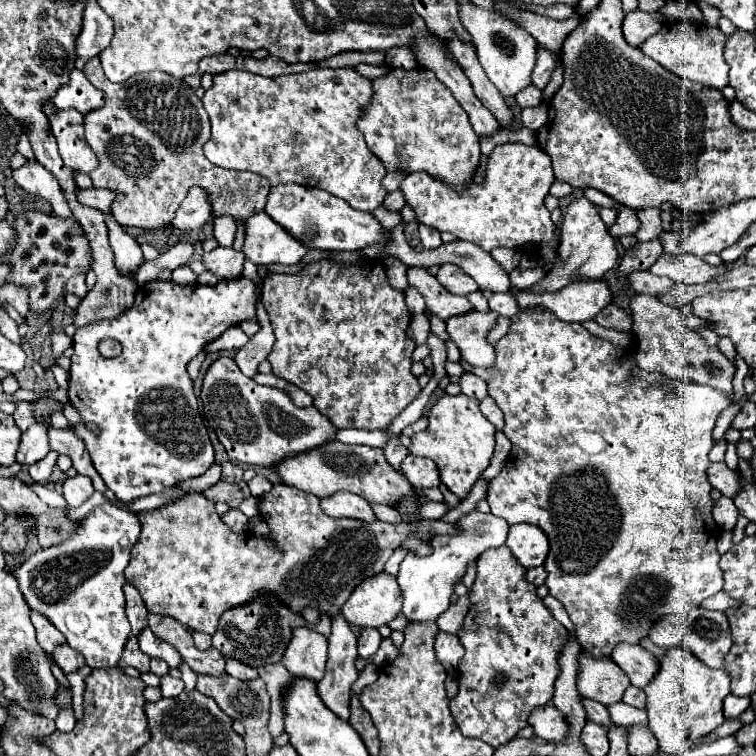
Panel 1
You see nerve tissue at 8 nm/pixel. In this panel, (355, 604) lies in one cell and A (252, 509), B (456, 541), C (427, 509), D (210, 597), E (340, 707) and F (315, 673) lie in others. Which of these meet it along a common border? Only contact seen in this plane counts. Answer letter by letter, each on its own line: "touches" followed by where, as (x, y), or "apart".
A: apart
B: touches (401, 592)
C: apart
D: touches (357, 585)
E: touches (345, 618)
F: apart

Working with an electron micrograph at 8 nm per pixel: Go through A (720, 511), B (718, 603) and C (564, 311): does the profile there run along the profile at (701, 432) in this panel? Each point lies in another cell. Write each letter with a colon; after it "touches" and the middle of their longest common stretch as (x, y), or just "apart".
A: touches (714, 518)
B: touches (711, 595)
C: touches (560, 318)

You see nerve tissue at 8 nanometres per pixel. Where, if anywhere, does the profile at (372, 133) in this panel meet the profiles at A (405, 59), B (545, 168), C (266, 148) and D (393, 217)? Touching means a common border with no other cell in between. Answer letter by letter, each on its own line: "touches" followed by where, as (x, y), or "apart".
A: touches (404, 68)
B: touches (443, 179)
C: touches (362, 132)
D: apart

